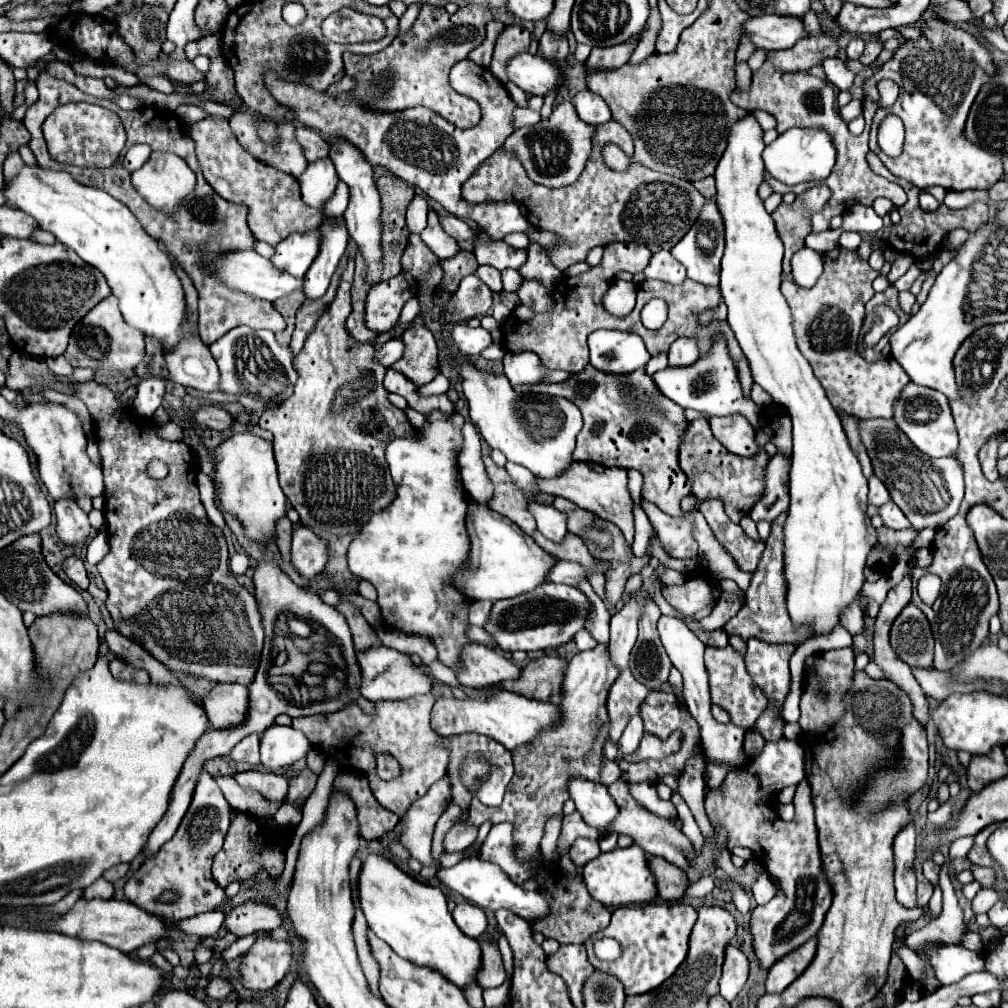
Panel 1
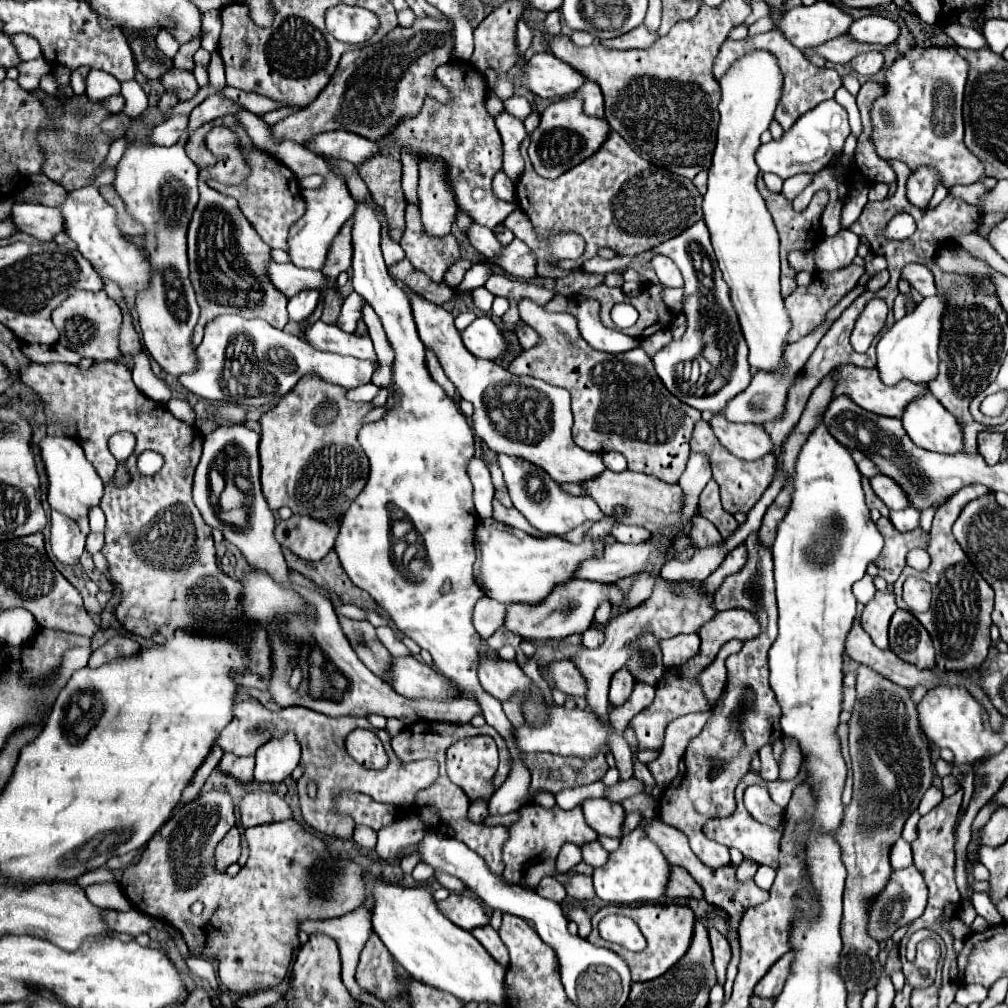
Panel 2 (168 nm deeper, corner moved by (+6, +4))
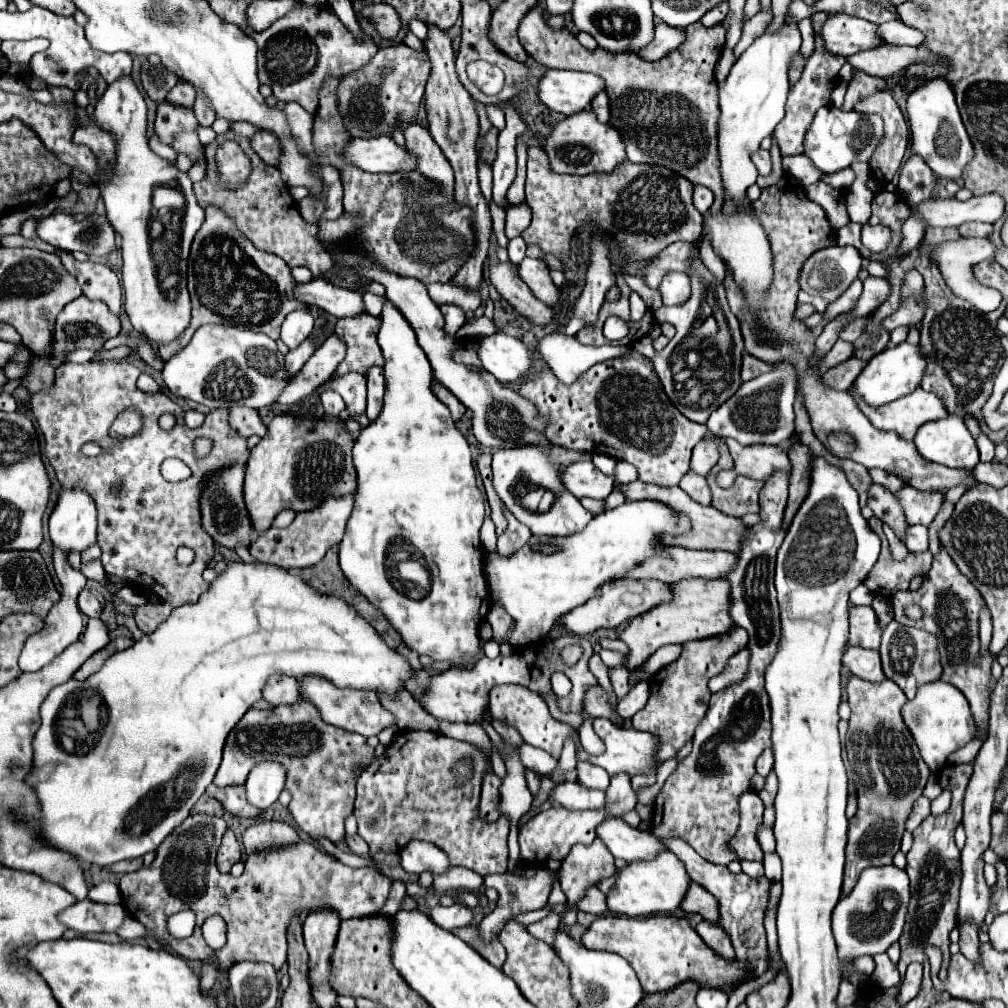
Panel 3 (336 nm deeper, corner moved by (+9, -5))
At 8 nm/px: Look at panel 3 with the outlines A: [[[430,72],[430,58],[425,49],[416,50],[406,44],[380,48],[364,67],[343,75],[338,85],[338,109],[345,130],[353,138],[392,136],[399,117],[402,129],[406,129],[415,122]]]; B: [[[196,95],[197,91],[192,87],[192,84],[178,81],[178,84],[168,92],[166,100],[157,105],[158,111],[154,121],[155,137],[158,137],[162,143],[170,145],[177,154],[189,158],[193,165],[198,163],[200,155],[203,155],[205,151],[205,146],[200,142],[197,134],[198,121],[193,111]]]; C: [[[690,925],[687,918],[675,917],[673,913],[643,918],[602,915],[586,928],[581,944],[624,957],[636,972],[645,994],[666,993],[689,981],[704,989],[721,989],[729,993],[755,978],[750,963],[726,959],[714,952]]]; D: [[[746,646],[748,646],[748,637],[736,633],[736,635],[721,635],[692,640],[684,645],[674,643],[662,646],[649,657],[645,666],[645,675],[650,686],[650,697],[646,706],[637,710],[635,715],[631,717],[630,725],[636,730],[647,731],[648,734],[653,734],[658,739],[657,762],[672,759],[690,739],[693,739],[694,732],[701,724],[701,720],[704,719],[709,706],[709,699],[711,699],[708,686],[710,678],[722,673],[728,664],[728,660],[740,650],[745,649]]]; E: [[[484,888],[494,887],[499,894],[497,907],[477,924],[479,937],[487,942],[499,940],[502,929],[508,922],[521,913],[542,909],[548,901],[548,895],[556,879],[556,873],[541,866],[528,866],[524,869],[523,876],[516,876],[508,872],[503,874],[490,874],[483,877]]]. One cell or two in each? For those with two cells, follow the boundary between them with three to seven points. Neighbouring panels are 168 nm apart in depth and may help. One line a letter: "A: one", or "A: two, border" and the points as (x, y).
A: one
B: two, border (164, 100), (176, 106), (192, 108)
C: one
D: two, border (684, 645), (675, 660), (662, 666), (647, 677)
E: one

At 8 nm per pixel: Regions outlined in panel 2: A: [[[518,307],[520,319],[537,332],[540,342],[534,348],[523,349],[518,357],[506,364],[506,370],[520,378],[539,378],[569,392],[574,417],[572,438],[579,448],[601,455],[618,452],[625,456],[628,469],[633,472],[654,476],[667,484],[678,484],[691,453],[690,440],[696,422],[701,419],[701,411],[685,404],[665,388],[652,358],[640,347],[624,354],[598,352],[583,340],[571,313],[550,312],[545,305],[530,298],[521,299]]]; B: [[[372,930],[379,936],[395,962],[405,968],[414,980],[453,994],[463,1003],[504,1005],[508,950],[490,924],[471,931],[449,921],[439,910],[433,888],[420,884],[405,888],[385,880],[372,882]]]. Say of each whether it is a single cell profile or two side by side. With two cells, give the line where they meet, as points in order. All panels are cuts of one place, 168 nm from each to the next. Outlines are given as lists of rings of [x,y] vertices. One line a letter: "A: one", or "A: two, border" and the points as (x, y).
A: one
B: two, border (470, 931), (492, 958), (505, 967)

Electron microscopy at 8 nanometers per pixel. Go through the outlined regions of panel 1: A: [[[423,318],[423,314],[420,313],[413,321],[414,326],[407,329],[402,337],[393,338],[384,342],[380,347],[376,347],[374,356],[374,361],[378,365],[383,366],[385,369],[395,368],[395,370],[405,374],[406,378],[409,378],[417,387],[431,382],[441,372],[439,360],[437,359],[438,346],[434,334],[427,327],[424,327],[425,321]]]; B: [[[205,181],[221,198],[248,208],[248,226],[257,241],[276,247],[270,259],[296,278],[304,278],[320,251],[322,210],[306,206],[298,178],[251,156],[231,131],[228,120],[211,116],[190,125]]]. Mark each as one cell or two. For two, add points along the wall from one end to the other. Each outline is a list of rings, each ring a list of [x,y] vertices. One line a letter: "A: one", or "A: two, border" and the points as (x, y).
A: two, border (402, 337), (401, 341), (404, 344), (403, 352), (392, 366)
B: two, border (319, 227), (302, 232), (293, 231), (275, 246)

